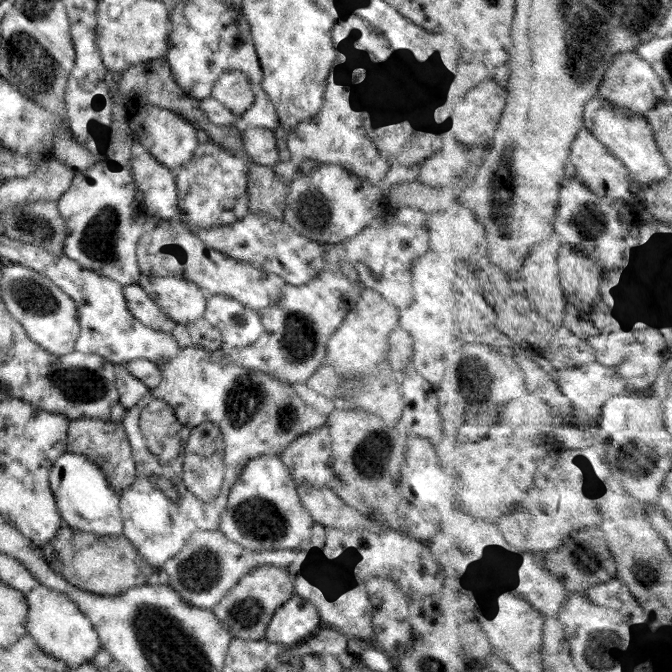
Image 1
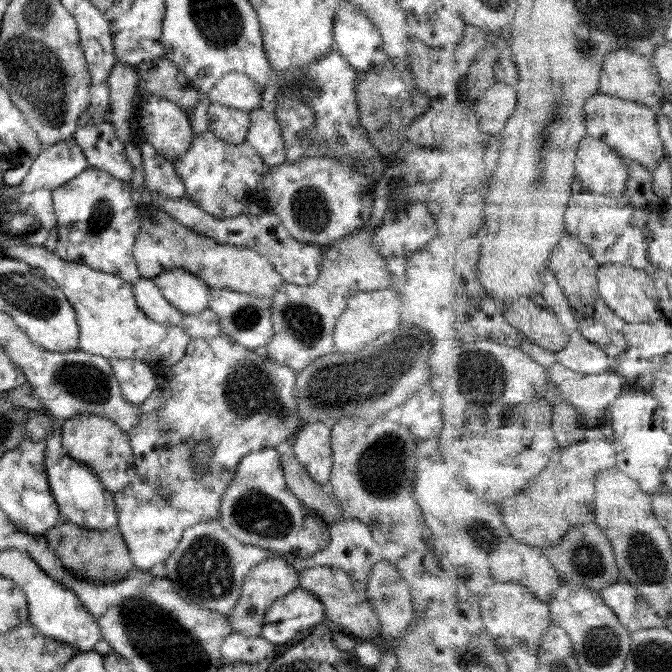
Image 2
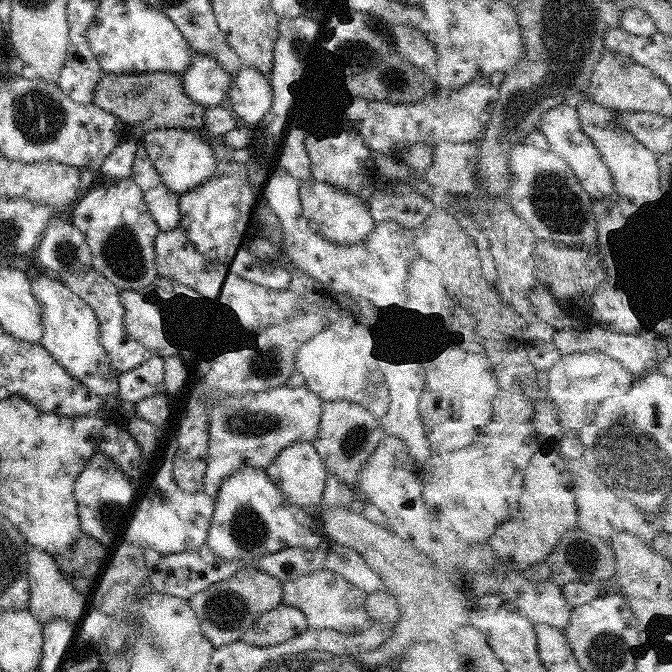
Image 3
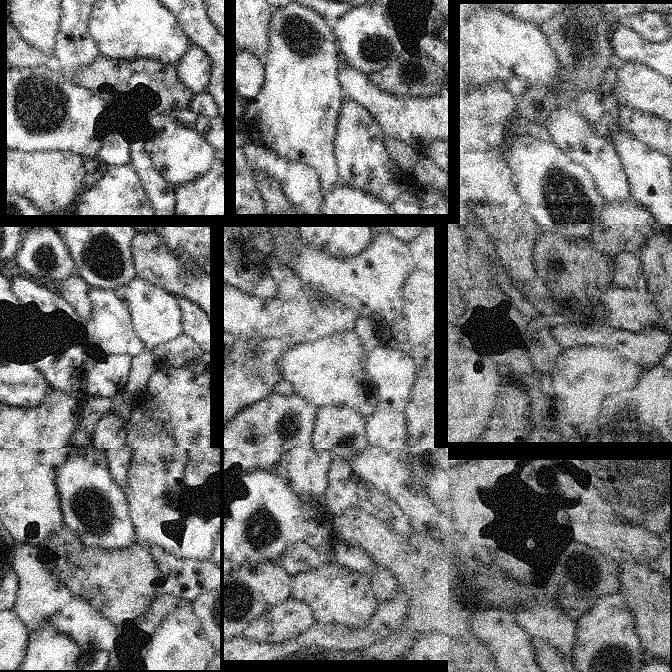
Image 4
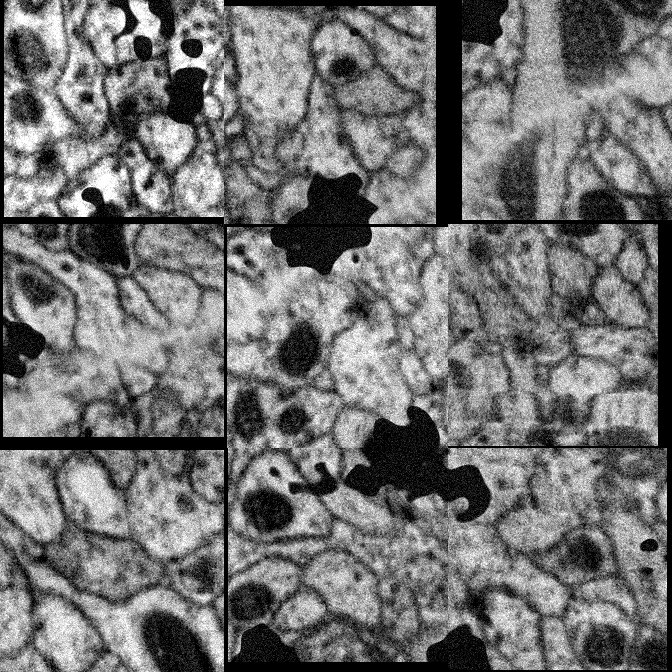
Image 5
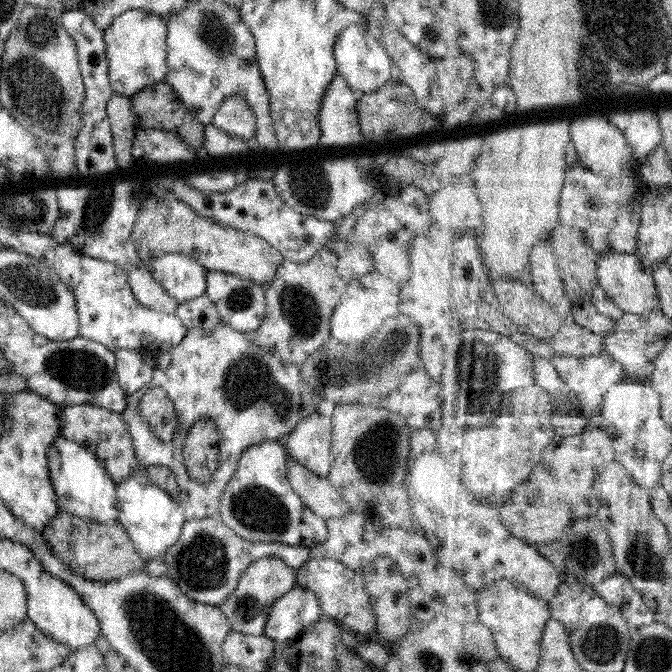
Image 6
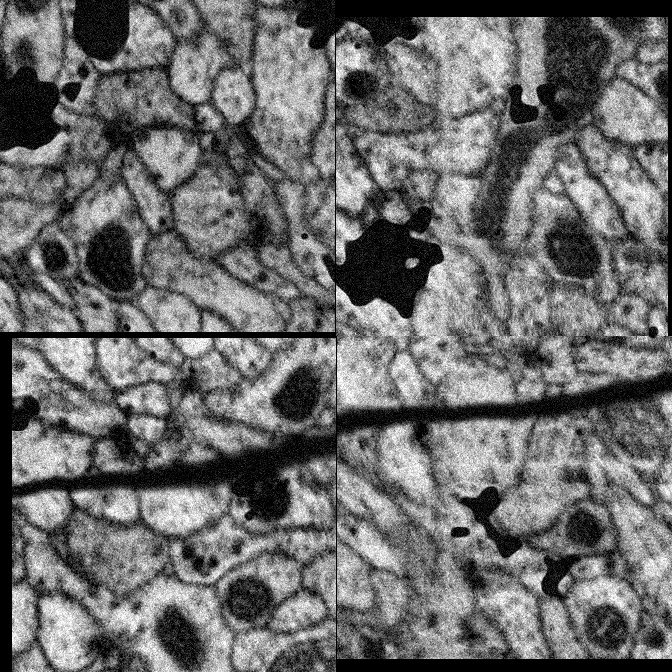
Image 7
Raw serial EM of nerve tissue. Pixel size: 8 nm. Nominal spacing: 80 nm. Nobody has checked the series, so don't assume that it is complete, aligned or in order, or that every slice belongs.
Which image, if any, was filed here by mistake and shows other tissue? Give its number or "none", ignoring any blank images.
none

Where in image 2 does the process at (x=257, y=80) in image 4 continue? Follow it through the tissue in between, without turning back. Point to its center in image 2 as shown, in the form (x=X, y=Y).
(x=236, y=90)

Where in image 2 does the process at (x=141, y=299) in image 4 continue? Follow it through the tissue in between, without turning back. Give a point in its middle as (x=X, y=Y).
(x=188, y=294)

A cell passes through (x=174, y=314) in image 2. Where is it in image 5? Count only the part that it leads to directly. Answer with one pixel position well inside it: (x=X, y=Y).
(x=134, y=301)

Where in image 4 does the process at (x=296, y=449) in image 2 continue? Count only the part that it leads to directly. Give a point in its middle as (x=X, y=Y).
(x=304, y=468)

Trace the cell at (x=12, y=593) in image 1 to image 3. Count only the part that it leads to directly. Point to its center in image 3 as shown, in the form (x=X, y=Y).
(x=14, y=640)

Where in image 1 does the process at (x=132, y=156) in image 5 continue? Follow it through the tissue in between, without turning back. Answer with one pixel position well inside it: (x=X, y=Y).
(x=157, y=184)

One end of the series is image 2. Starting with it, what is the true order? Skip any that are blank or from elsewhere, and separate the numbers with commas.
2, 6, 1, 5, 7, 3, 4

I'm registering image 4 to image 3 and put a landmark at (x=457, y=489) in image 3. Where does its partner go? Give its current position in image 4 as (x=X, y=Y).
(x=460, y=503)

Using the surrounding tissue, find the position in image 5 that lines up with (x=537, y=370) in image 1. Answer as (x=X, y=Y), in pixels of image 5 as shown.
(x=528, y=365)

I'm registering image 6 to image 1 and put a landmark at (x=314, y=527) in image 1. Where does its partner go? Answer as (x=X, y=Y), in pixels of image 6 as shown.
(x=313, y=520)

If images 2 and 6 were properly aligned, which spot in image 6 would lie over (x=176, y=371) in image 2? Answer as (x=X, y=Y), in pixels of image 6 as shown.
(x=175, y=357)

